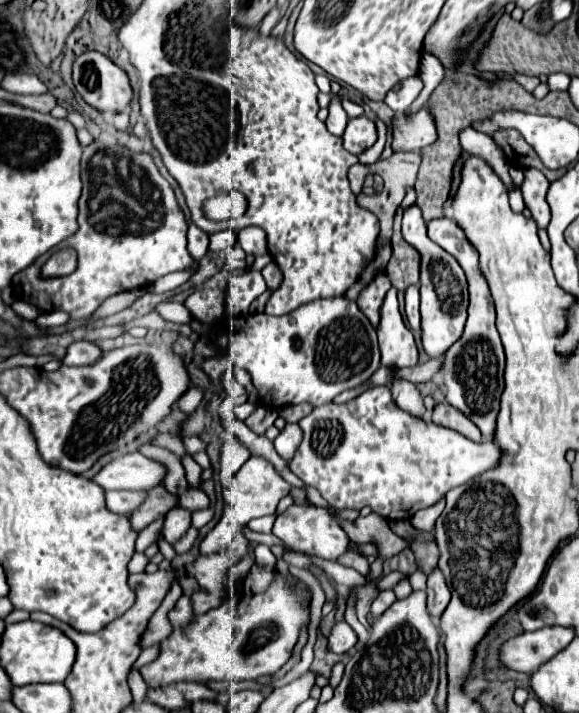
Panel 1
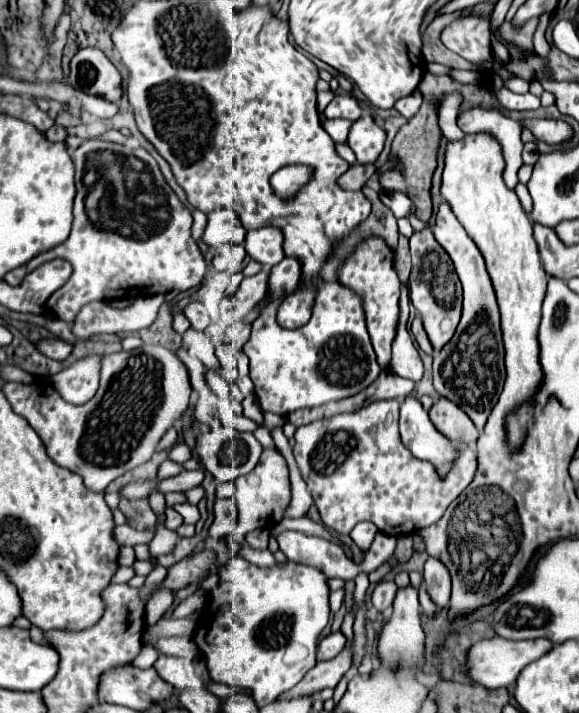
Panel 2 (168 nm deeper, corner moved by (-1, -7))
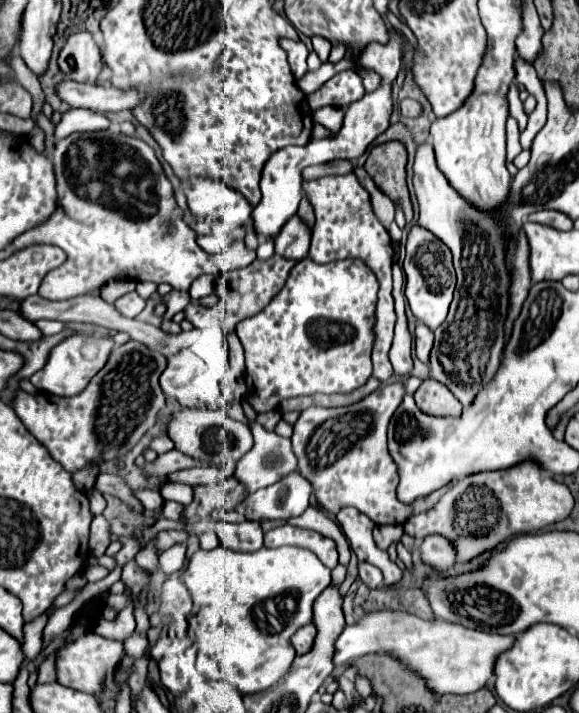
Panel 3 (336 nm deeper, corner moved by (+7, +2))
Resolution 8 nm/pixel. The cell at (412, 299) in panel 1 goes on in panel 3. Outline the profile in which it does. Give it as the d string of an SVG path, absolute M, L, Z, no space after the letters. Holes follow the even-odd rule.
M416 322L414 350L416 350L416 356L418 356L424 364L428 364L428 354L430 354L432 342L434 342L434 334L432 334L432 330L426 328L422 322Z

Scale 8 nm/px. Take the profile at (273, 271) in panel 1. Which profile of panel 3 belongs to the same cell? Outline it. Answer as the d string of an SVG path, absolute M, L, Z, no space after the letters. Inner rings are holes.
M292 216L288 224L280 230L280 234L274 240L276 254L288 258L288 260L302 260L308 256L310 248L310 230L302 224L298 216Z

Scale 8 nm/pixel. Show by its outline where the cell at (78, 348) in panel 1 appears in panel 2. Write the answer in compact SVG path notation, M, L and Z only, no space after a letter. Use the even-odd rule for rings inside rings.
M40 339L40 341L36 343L36 349L38 349L42 355L50 357L50 359L60 359L60 361L62 361L62 359L66 359L66 357L70 355L72 345L60 341L60 339Z

